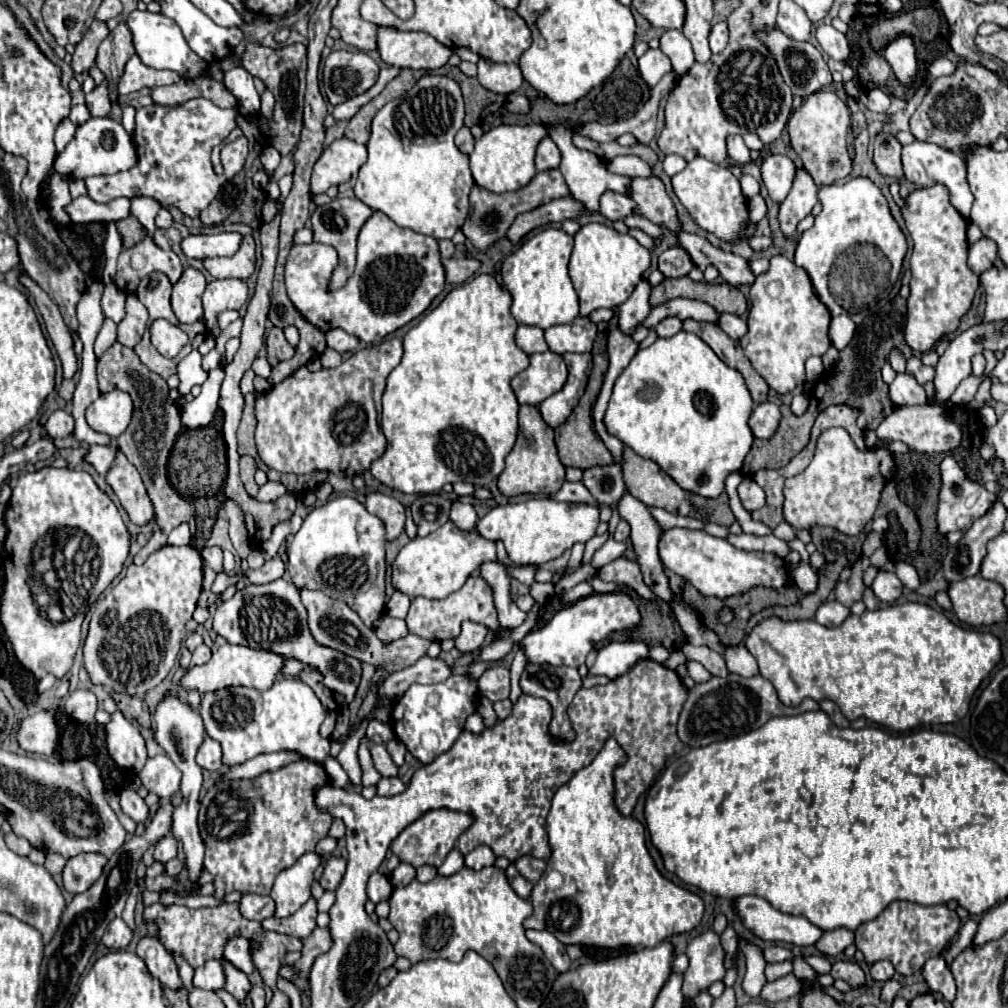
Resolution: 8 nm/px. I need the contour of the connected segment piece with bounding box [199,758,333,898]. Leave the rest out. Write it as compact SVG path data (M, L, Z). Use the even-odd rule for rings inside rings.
M305 758L249 782L229 782L229 788L247 806L245 826L229 838L215 838L207 830L209 804L201 802L199 830L205 842L205 870L217 876L215 896L221 898L233 890L269 894L281 870L291 868L303 854L315 850L317 842L329 834L333 822L333 816L321 812L315 804L315 792L325 784L329 784L329 776L323 766Z

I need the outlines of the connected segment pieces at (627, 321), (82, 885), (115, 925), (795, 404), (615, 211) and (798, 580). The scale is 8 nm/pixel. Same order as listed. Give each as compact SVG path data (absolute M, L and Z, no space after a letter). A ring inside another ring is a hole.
M643 280L637 284L633 294L627 298L627 302L623 302L619 306L619 330L623 334L631 336L643 324L643 320L649 316L649 312L651 312L649 292L651 292L651 286L649 286L649 282Z
M77 854L67 860L63 870L63 886L71 894L85 892L101 874L107 858L101 854Z
M115 918L115 920L109 924L107 932L103 934L101 942L103 942L109 950L123 950L123 948L131 942L131 938L133 938L131 928L123 922L123 918Z
M795 394L793 396L793 402L791 402L791 410L793 410L793 414L795 416L801 416L801 414L805 414L807 412L807 408L809 408L809 396L807 394Z
M605 192L605 196L601 196L601 214L607 220L621 220L629 214L633 214L635 202L627 196L627 194L617 194L617 192Z
M801 560L797 566L793 566L793 582L807 594L817 588L817 574L805 560Z

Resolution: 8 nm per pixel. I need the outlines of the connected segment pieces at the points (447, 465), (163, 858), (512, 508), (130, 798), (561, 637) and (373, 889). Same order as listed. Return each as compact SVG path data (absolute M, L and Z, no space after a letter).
M479 274L477 278L461 284L459 288L453 288L447 298L435 308L431 310L419 324L415 324L407 336L403 338L403 360L401 364L389 374L387 378L387 388L385 388L385 394L383 394L383 414L381 414L381 428L383 428L383 434L387 438L387 450L381 458L377 458L373 464L371 464L371 474L383 482L385 486L389 488L395 488L395 490L401 490L405 494L435 494L439 492L447 482L455 484L455 482L469 482L473 484L475 488L481 488L481 486L487 486L489 482L497 480L497 476L503 472L505 468L505 456L513 450L513 444L515 444L515 438L517 438L517 412L519 412L519 402L517 402L517 396L511 388L511 378L517 376L519 372L523 372L527 366L529 366L529 356L515 344L515 328L517 328L517 322L515 318L511 316L509 312L509 306L511 306L511 296L507 290L503 290L495 276L493 274Z
M165 836L165 838L157 844L153 858L155 858L157 862L161 862L161 864L167 864L171 858L175 858L175 854L177 854L177 840L175 840L173 836Z
M531 498L521 504L505 504L493 508L477 522L477 532L487 540L501 540L509 560L517 566L541 566L559 558L577 542L587 542L595 536L599 524L599 508L585 504L567 504L553 498Z
M123 790L121 792L121 808L123 812L135 820L135 822L145 822L145 818L149 818L147 814L147 804L143 802L143 798L133 792L133 790Z
M609 592L609 594L591 594L587 598L581 598L565 608L561 608L553 620L535 630L529 632L521 642L519 648L523 650L529 664L553 664L553 666L581 666L585 664L587 654L591 648L605 640L609 632L635 628L639 624L639 610L637 604L629 594L623 592Z
M379 872L371 874L371 878L369 878L369 900L371 902L377 904L377 902L383 902L383 900L389 900L391 892L393 892L393 886L391 886L387 876L383 876Z

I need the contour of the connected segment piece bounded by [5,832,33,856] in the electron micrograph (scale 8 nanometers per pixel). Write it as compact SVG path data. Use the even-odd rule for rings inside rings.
M11 832L11 834L5 834L5 842L7 842L7 846L9 846L15 854L19 854L19 856L29 856L29 852L33 850L33 846L29 844L29 840L21 840L21 838L15 836L13 832Z

